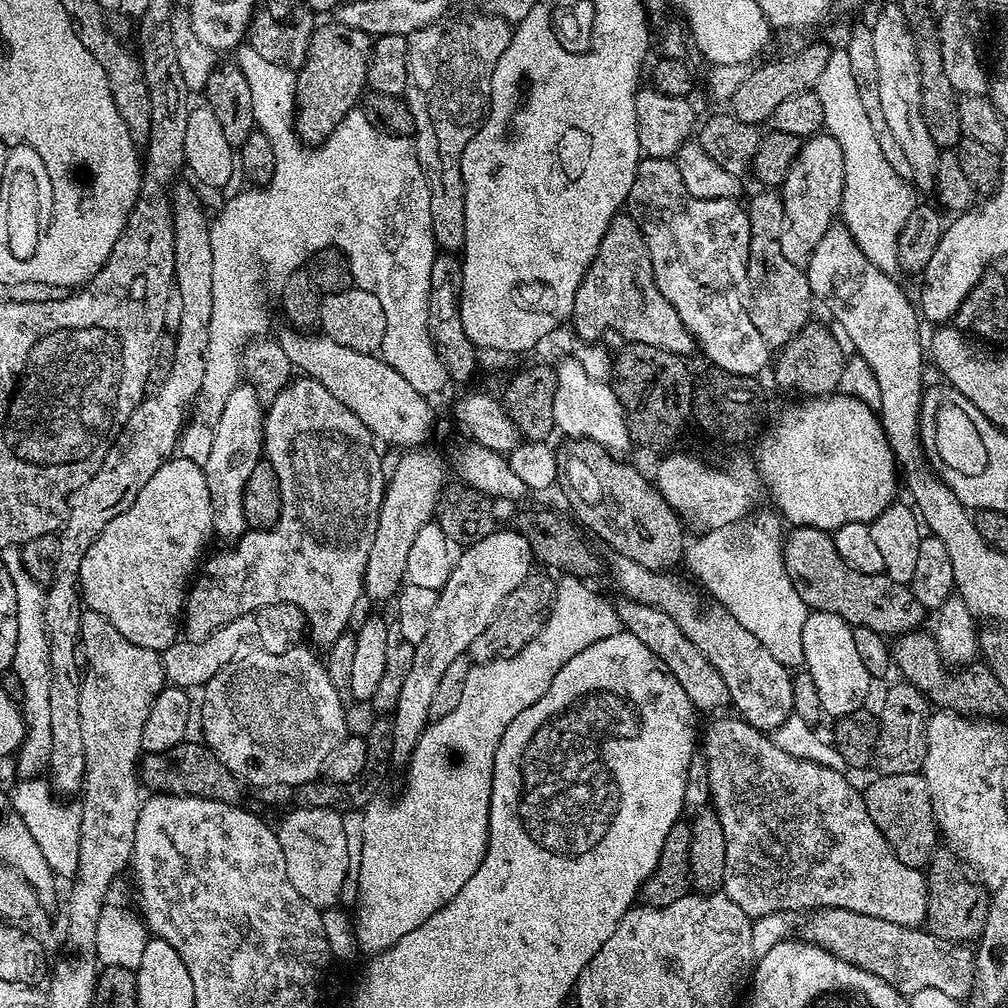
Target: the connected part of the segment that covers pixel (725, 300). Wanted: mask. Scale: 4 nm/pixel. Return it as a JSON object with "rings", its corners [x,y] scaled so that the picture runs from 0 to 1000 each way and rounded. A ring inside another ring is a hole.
{"rings":[[[636,158],[629,185],[621,199],[622,213],[631,219],[639,234],[641,248],[645,248],[645,260],[649,268],[649,280],[653,288],[673,308],[677,323],[685,327],[691,346],[703,357],[703,362],[727,369],[733,373],[753,374],[758,364],[763,364],[764,346],[762,340],[748,327],[744,319],[742,303],[736,293],[736,283],[742,277],[742,249],[744,248],[744,216],[739,203],[733,197],[688,196],[677,185],[677,173],[673,173],[670,158]]]}

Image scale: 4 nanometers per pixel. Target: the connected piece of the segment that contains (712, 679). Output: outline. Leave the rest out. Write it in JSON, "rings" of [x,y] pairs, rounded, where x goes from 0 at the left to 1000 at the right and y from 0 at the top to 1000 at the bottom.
{"rings":[[[622,593],[616,594],[616,596],[610,602],[618,626],[629,629],[629,633],[633,633],[633,637],[639,638],[659,658],[660,665],[669,669],[673,681],[677,681],[677,685],[681,685],[681,692],[685,692],[691,707],[710,705],[713,707],[715,704],[721,703],[724,695],[720,676],[716,673],[716,669],[712,669],[712,665],[708,665],[708,657],[704,657],[704,653],[700,653],[700,649],[696,649],[696,645],[692,645],[692,641],[688,641],[688,637],[685,637],[685,633],[681,633],[681,629],[677,629],[673,617],[669,617],[669,613],[665,613],[665,609],[661,609],[649,601],[641,601]]]}

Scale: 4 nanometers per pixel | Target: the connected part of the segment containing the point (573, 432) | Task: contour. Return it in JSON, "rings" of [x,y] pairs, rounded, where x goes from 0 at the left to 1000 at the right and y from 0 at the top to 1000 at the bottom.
{"rings":[[[563,355],[551,362],[552,386],[550,387],[550,419],[555,428],[563,433],[571,433],[572,438],[587,437],[608,452],[618,453],[618,448],[628,447],[629,441],[617,403],[609,391],[604,378],[585,375],[578,363],[568,355]]]}

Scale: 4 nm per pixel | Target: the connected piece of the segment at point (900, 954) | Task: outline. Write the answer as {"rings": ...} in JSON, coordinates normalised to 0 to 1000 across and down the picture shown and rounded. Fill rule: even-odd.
{"rings":[[[818,899],[811,901],[798,917],[797,932],[804,937],[811,937],[815,942],[835,950],[835,954],[843,954],[863,966],[873,970],[883,978],[905,989],[911,982],[935,982],[935,986],[942,986],[942,990],[955,993],[963,987],[967,977],[967,945],[959,938],[941,937],[933,933],[916,920],[900,921],[887,915],[879,915],[875,911],[863,911],[863,907],[851,907],[847,903]]]}

